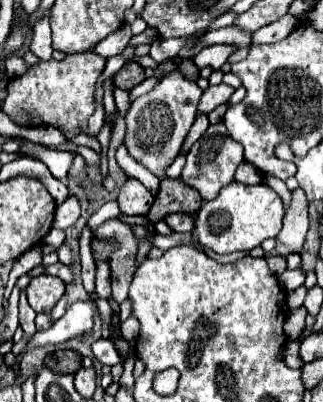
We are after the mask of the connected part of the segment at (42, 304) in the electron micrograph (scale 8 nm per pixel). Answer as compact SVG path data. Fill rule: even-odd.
M41 274L31 278L27 286L27 300L35 312L51 312L51 308L59 302L65 292L65 284L61 278Z

